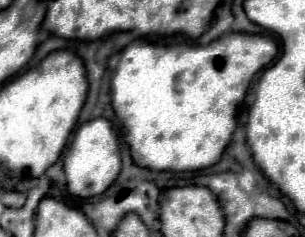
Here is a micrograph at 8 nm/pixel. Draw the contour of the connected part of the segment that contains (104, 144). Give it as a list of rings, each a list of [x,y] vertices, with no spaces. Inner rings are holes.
[[[94,118],[80,124],[74,132],[72,144],[64,154],[64,174],[68,192],[80,198],[92,198],[102,194],[120,172],[120,146],[112,124],[106,118]]]

